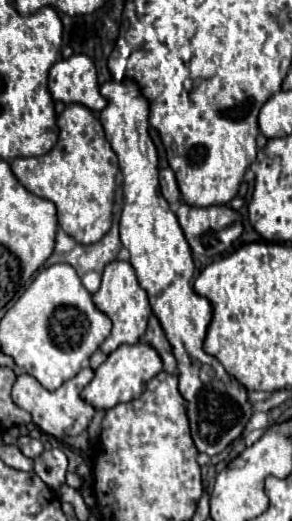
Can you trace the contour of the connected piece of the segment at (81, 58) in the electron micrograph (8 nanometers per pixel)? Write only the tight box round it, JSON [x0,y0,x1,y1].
[49,54,105,112]

